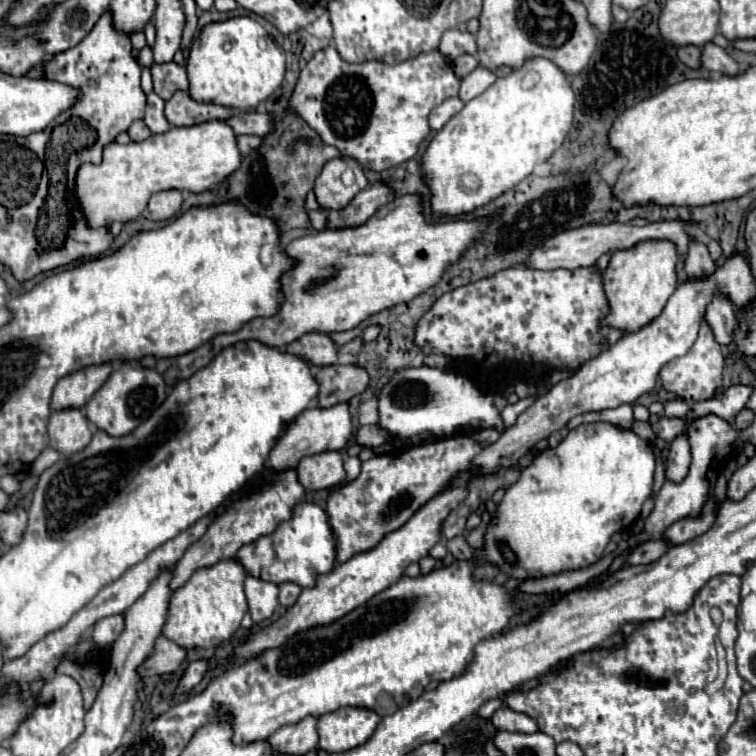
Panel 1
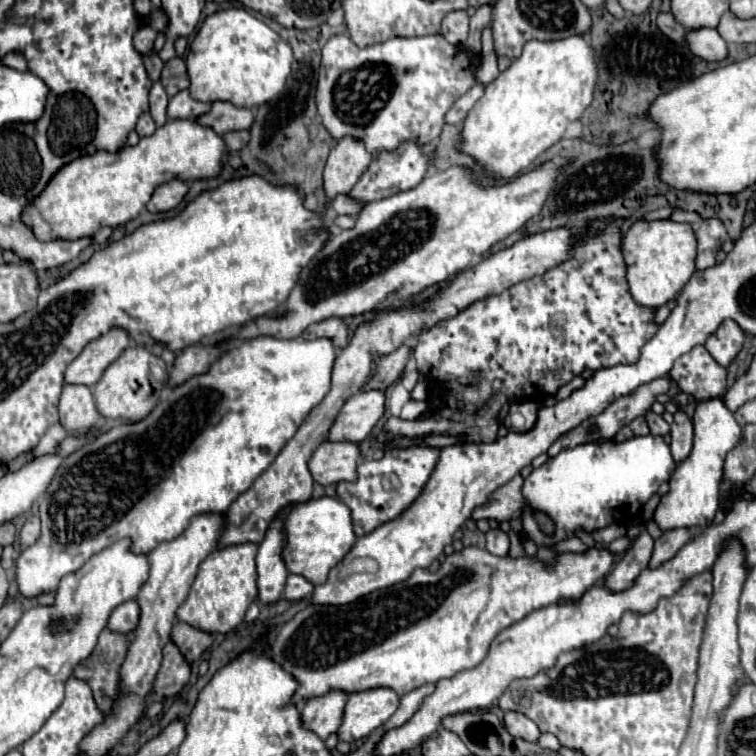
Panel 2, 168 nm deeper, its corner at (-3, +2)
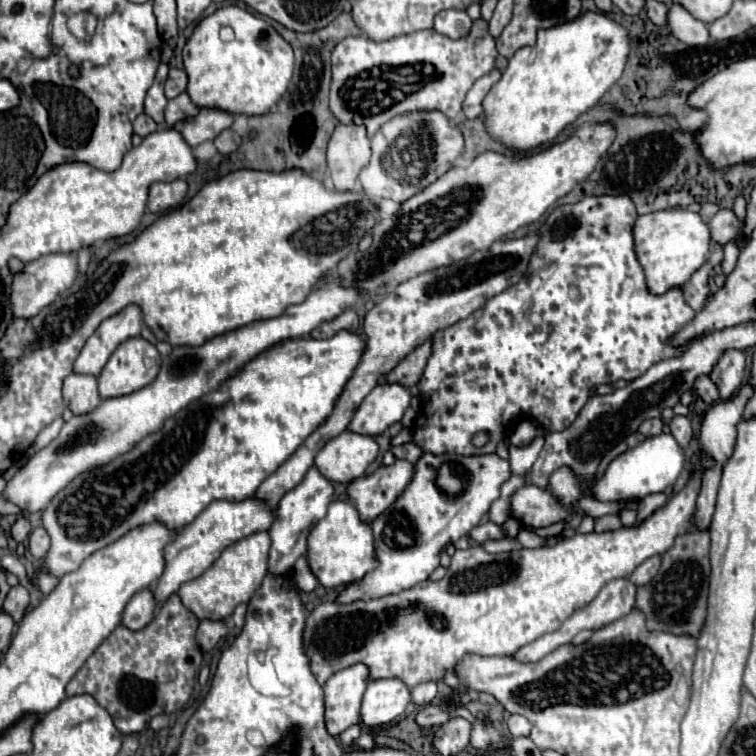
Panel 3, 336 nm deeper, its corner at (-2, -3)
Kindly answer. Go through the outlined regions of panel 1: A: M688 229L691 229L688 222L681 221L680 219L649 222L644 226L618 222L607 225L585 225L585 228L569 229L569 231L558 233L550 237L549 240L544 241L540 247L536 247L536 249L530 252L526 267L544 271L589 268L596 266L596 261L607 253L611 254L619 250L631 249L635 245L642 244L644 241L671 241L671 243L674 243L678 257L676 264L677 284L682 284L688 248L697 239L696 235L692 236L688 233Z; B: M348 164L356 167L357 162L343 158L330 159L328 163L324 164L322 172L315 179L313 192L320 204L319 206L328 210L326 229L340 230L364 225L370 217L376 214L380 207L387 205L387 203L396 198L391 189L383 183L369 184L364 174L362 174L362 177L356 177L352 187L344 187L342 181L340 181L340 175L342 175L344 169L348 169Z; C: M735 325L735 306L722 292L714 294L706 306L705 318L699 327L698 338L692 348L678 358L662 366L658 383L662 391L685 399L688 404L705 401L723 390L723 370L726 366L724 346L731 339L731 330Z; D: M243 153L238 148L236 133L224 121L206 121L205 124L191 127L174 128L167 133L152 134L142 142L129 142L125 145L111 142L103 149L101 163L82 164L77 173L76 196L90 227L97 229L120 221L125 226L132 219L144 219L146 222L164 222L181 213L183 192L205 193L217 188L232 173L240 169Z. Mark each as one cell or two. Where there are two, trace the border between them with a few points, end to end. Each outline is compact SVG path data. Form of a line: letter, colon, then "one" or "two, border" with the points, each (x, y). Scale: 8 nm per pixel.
A: one
B: two, border (368, 183), (345, 206), (339, 209), (328, 210)
C: two, border (705, 318), (713, 337), (723, 347)
D: two, border (182, 192), (175, 188), (155, 192), (140, 213), (141, 216)

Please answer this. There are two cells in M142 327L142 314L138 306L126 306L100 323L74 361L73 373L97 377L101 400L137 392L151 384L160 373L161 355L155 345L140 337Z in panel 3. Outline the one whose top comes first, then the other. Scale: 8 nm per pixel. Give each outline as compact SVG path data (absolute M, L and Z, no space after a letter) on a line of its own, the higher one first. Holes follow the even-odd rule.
M126 306L111 318L100 323L88 338L73 365L73 373L99 377L116 348L129 338L140 337L143 321L138 306Z
M129 338L116 348L116 351L108 359L107 364L100 371L99 377L97 377L100 399L106 400L137 392L137 390L148 386L155 380L160 373L160 368L161 355L155 345L145 340L145 338Z

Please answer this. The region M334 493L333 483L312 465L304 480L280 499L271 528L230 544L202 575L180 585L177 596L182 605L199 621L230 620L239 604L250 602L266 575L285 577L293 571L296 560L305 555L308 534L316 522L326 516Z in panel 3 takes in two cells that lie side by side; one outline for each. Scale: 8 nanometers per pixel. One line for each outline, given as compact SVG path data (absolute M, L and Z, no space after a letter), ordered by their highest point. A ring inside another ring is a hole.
M312 465L304 480L284 494L277 509L274 510L275 518L271 528L267 530L271 540L267 575L285 577L293 571L296 560L305 555L308 534L316 522L326 516L328 504L335 498L334 493L333 483L321 476Z
M255 532L225 548L202 575L180 585L177 596L199 621L228 621L239 604L249 603L267 575L270 535Z

